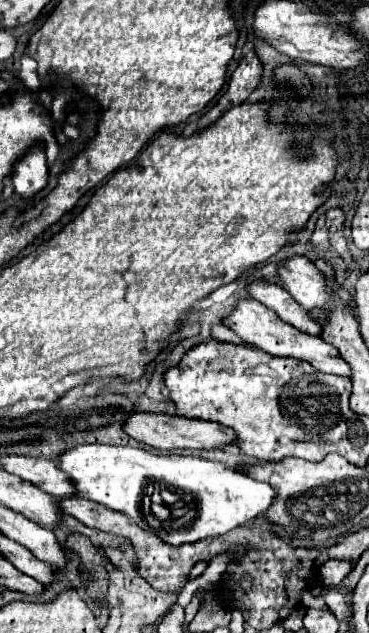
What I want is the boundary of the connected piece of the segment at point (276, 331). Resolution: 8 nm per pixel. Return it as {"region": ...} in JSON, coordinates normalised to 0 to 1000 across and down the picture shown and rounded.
{"region":[[[656,472],[645,476],[640,488],[629,491],[629,498],[607,507],[612,517],[623,517],[629,523],[640,523],[656,536],[688,542],[694,548],[705,548],[710,555],[743,561],[743,564],[797,564],[813,570],[835,570],[851,583],[873,586],[873,589],[894,589],[894,592],[927,592],[927,596],[949,596],[949,577],[921,564],[916,551],[894,542],[883,542],[867,532],[846,532],[829,529],[818,523],[808,523],[802,517],[791,517],[786,510],[770,510],[743,491],[732,491],[721,482],[710,482],[694,472]]]}

